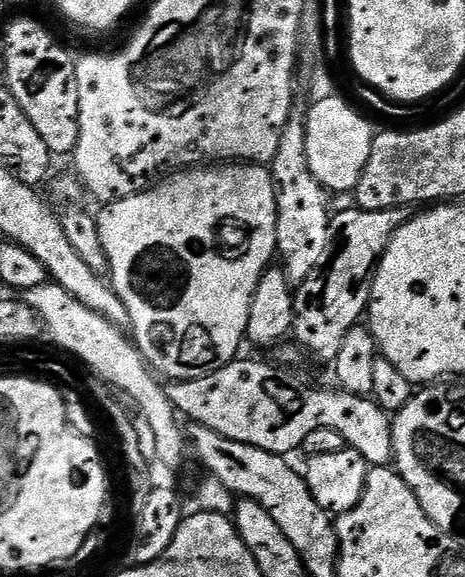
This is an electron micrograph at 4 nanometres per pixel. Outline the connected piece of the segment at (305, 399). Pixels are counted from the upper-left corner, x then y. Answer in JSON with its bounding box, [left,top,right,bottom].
[166,358,394,468]

